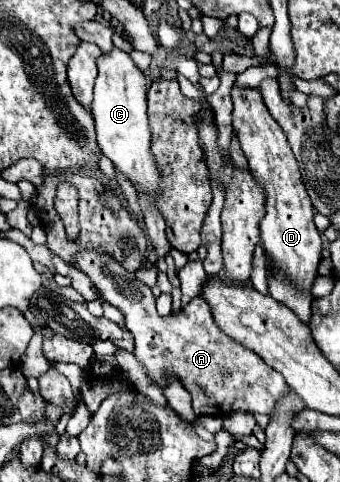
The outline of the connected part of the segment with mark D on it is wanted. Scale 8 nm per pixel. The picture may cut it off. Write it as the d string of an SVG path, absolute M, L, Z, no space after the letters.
M233 85L231 99L233 99L233 129L241 141L241 149L249 161L249 169L251 169L253 177L265 189L265 211L267 213L261 221L261 241L263 241L263 247L265 247L269 259L273 261L273 271L269 273L269 293L275 301L287 305L303 323L309 323L311 301L313 301L311 285L317 277L317 265L321 261L321 237L319 237L319 231L313 223L315 209L313 209L311 199L305 191L301 171L297 167L297 161L293 157L291 147L287 143L287 137L285 137L283 129L275 123L271 113L267 111L259 89L241 89L241 87Z

